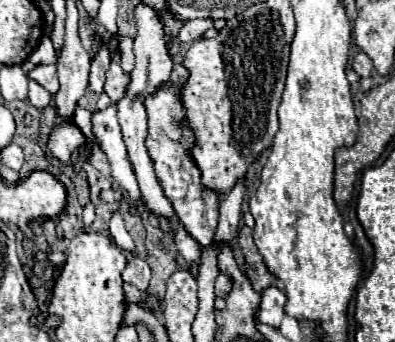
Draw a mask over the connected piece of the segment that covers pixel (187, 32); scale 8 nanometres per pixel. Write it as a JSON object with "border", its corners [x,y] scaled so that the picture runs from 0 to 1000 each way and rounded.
{"border":[[[524,50],[524,56],[494,56],[494,61],[473,61],[468,73],[463,73],[463,85],[453,91],[453,102],[448,102],[448,126],[489,126],[489,120],[499,120],[524,85],[534,85],[539,79],[539,56],[534,50]]]}

